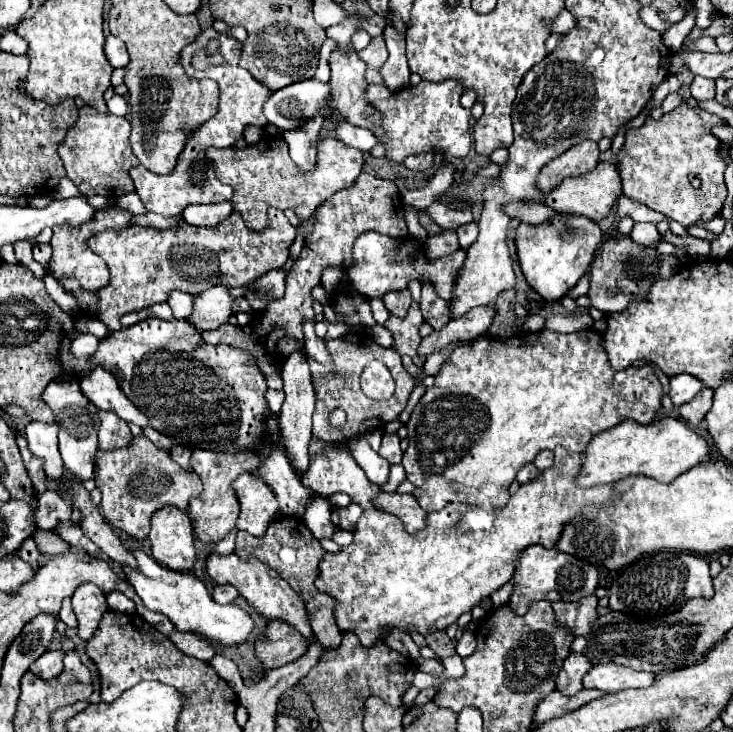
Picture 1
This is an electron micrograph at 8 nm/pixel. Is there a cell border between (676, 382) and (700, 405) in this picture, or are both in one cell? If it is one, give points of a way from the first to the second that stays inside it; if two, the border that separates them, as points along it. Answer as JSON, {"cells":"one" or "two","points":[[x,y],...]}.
{"cells":"two","points":[[675,409],[680,405],[684,405],[684,403],[688,403],[688,401],[692,401],[700,391],[707,388]]}

